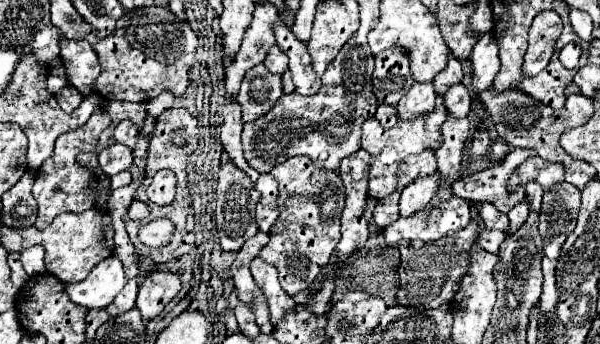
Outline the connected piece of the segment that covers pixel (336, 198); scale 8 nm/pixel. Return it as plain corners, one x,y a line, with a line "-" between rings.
291,157
285,163
275,165
271,175
279,183
279,217
269,231
269,243
259,251
259,257
277,267
281,287
285,293
295,295
313,285
335,251
341,237
339,217
345,203
345,189
339,173
319,169
309,157

